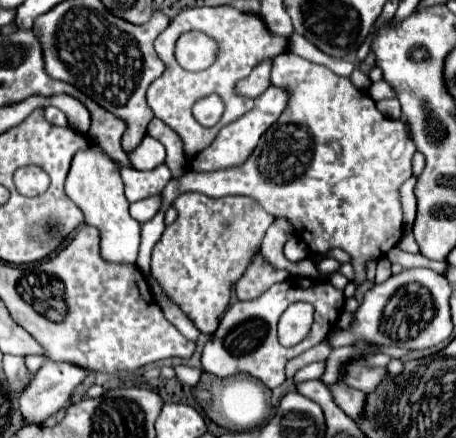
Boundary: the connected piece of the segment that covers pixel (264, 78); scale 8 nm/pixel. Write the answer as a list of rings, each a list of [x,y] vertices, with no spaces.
[[[265,59],[261,61],[253,73],[246,79],[239,81],[236,85],[236,91],[241,95],[247,95],[247,97],[257,97],[261,95],[271,83],[269,83],[269,71],[271,71],[271,59]]]

